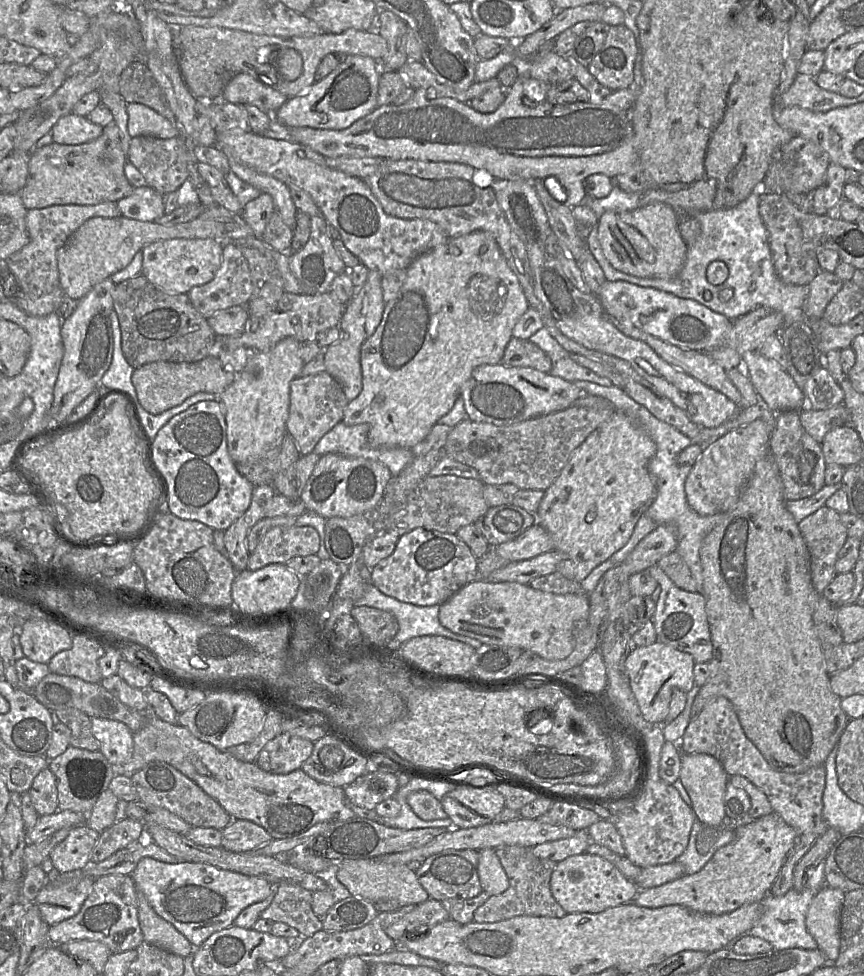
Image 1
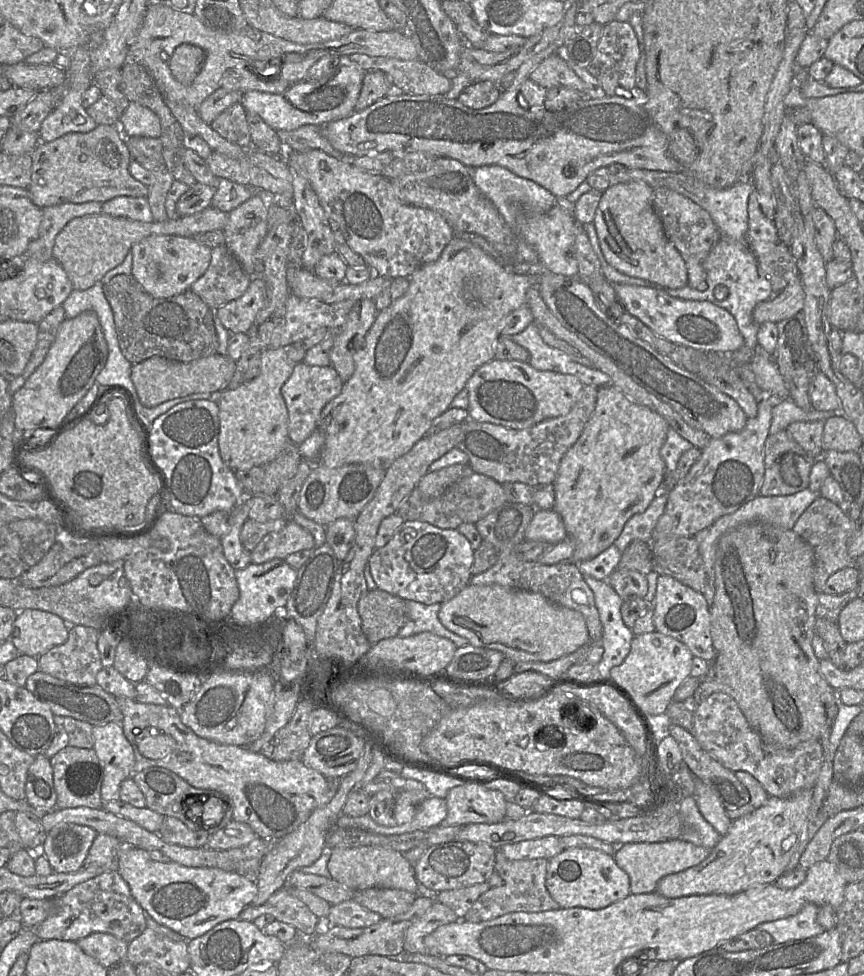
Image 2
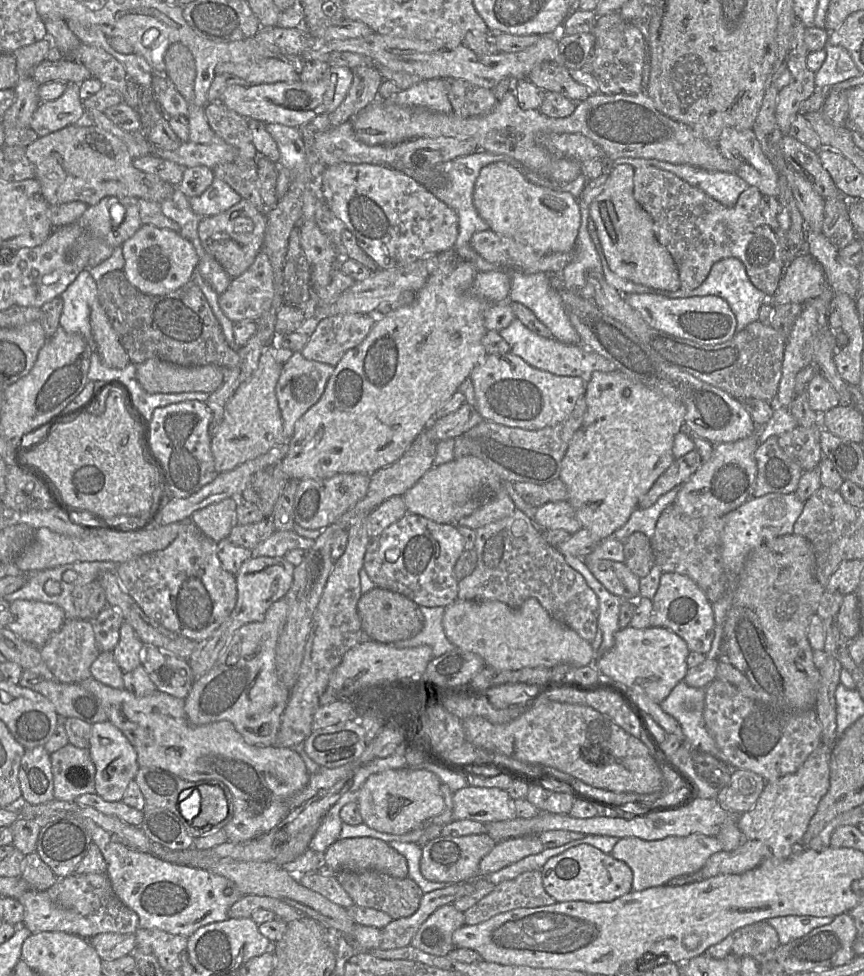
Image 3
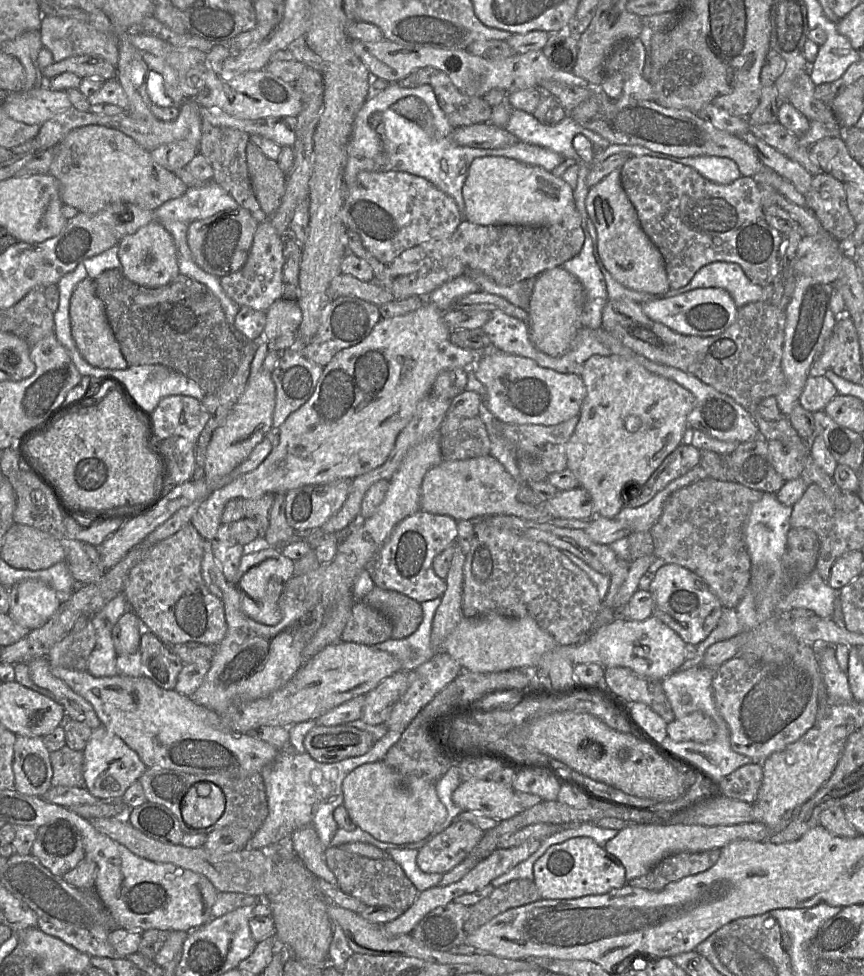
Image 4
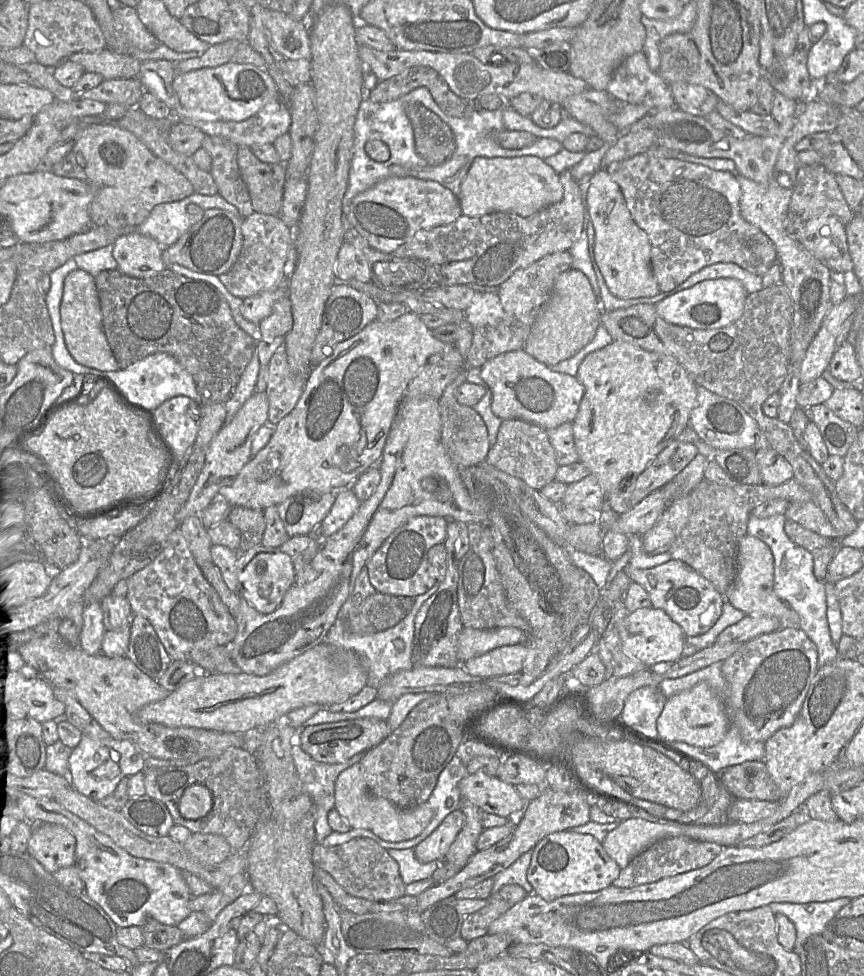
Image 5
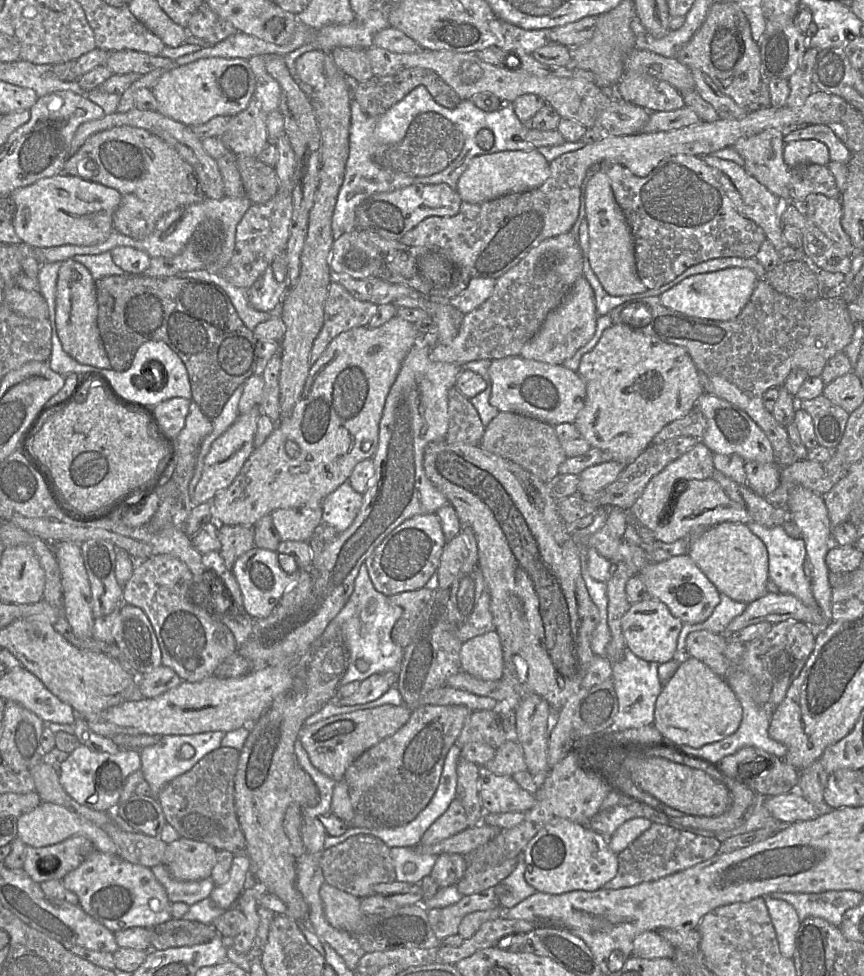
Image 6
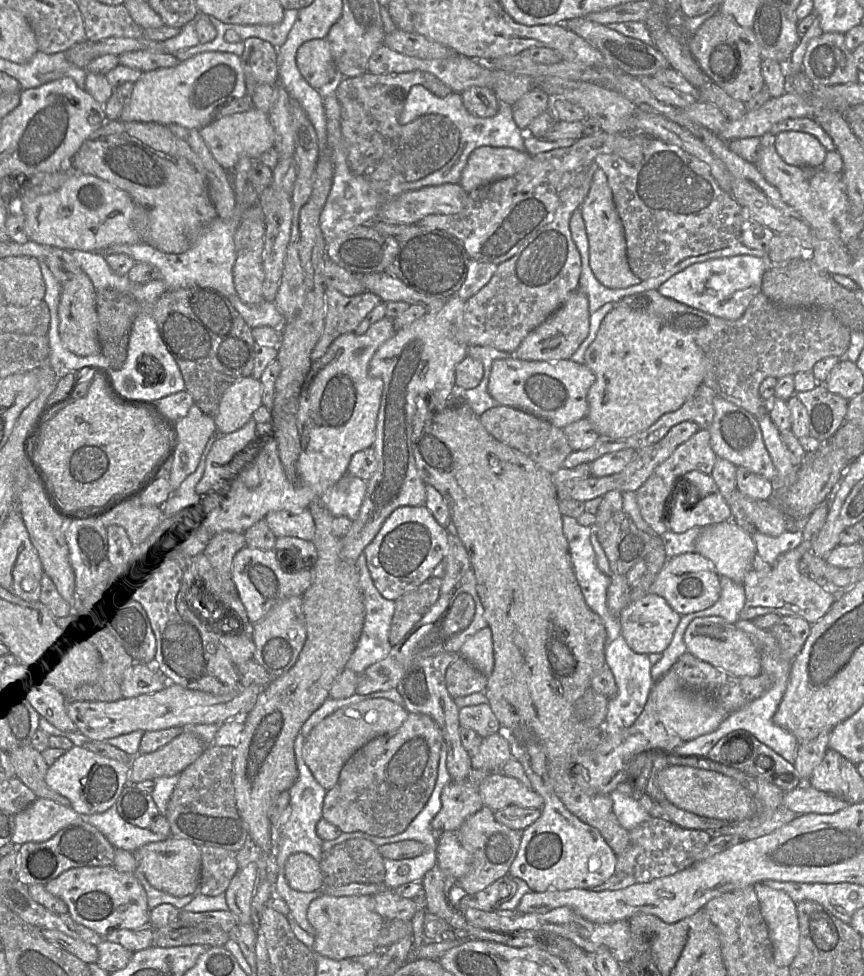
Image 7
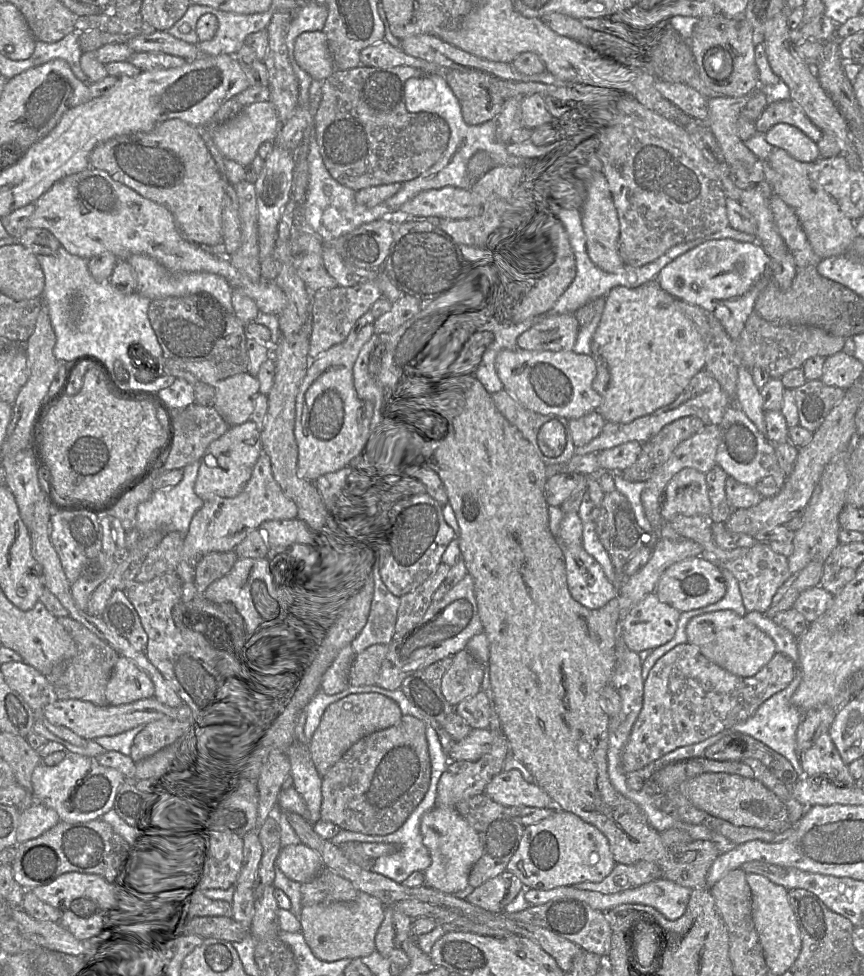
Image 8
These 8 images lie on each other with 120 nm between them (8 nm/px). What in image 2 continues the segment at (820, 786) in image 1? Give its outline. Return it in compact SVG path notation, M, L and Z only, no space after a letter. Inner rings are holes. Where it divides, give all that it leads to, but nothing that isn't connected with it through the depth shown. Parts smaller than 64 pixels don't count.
M722 692L712 693L698 705L690 732L699 745L723 766L733 772L748 772L771 797L786 798L802 790L812 789L823 763L823 749L817 739L803 741L789 749L765 744L748 724L736 701Z

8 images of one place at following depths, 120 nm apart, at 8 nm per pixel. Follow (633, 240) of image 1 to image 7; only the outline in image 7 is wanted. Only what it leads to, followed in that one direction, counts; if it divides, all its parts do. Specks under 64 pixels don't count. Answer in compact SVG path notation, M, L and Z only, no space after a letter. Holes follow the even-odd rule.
M601 169L596 170L589 192L579 211L583 217L587 232L589 245L589 265L596 279L603 286L610 289L624 289L640 283L641 280L633 274L629 267L624 228L614 204L612 191L609 187L607 176Z

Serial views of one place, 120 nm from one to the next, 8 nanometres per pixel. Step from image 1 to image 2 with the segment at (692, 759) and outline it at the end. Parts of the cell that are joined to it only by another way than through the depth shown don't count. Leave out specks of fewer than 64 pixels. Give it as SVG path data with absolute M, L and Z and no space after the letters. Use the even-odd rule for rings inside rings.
M695 779L693 794L704 819L723 837L732 823L716 793L701 779Z

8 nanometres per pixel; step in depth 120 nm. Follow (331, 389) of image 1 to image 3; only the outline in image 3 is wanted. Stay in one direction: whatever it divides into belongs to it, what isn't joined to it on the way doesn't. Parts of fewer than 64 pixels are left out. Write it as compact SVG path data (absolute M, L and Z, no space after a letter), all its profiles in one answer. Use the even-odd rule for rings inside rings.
M294 352L282 366L276 384L276 397L281 411L286 439L292 437L299 418L321 398L334 367L314 360L307 360L301 352Z

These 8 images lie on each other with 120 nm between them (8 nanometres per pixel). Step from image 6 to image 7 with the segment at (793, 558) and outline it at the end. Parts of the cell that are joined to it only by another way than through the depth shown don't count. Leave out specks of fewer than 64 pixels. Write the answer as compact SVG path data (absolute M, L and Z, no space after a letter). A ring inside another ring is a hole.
M801 529L796 532L785 530L779 536L754 533L752 537L756 545L757 554L771 566L781 554L794 550L804 540Z

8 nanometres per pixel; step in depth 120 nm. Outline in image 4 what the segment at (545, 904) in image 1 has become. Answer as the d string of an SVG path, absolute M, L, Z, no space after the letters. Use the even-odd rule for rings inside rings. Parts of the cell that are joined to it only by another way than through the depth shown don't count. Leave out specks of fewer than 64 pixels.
M516 879L494 888L492 893L469 907L464 922L466 934L472 933L504 911L541 899L533 880Z

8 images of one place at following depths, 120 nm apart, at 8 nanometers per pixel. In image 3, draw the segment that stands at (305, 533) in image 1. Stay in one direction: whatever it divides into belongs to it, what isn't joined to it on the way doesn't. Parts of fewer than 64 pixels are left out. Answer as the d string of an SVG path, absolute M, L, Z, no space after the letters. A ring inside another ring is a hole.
M275 531L269 538L259 543L253 550L253 556L284 557L293 549L308 551L315 540L304 538L292 531Z

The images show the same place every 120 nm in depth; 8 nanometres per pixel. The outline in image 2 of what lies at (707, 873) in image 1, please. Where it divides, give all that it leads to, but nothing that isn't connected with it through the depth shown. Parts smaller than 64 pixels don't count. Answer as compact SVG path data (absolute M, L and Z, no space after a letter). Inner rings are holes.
M812 789L802 790L786 798L769 796L762 806L732 821L726 835L721 837L709 856L700 864L664 877L658 883L656 892L666 898L693 895L735 895L755 886L775 883L786 872L791 857L804 838L811 798Z

